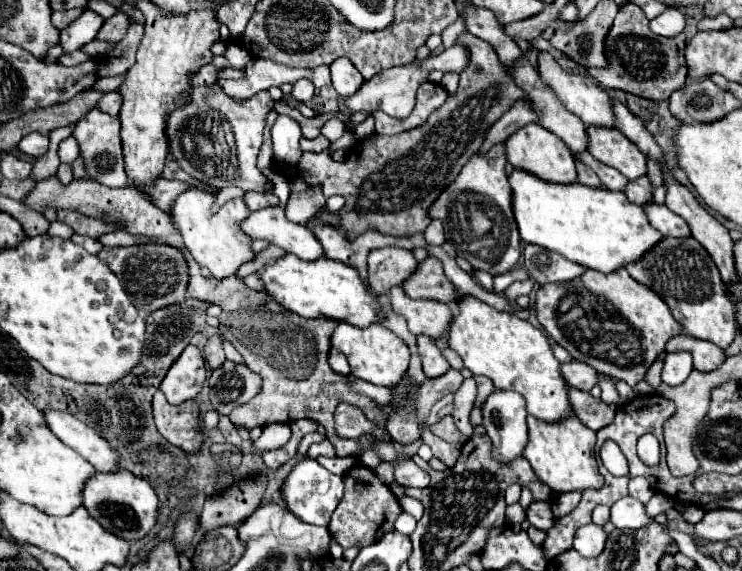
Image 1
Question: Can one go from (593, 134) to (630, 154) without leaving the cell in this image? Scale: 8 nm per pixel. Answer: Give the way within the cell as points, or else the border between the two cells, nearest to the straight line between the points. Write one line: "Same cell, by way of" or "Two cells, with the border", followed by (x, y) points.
Same cell, by way of (608, 143)

